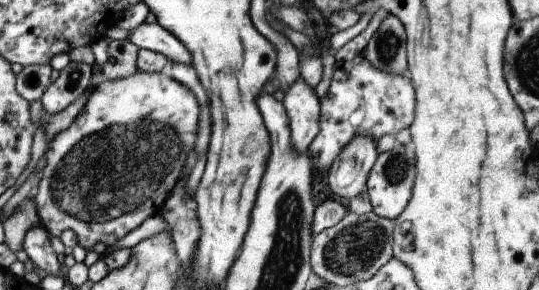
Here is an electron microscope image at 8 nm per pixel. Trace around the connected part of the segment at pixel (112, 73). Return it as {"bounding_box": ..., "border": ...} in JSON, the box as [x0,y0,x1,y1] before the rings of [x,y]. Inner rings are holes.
{"bounding_box":[101,40,139,80],"border":[[[109,40],[107,59],[103,63],[101,75],[104,80],[130,77],[136,72],[136,59],[139,47],[128,40]]]}

